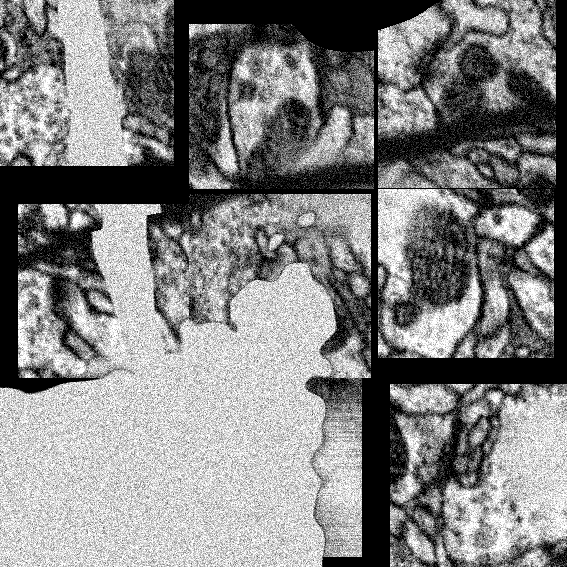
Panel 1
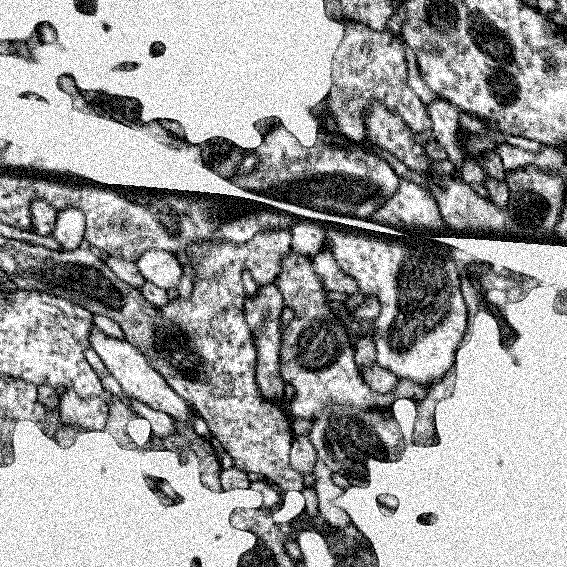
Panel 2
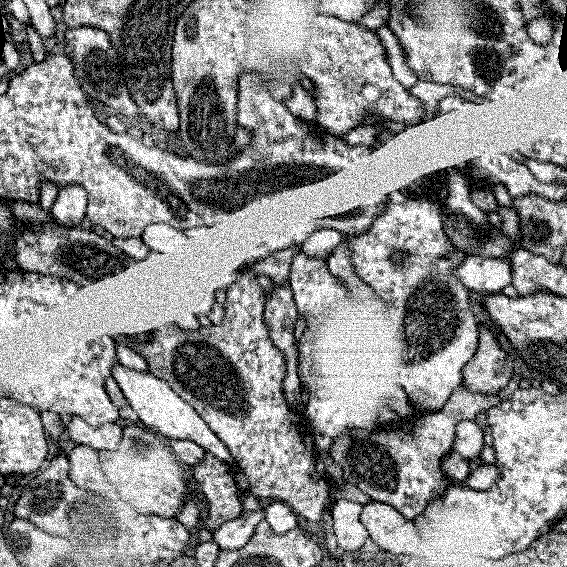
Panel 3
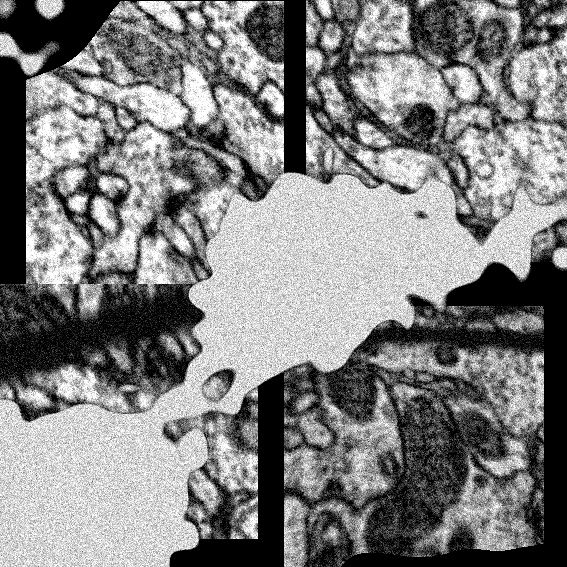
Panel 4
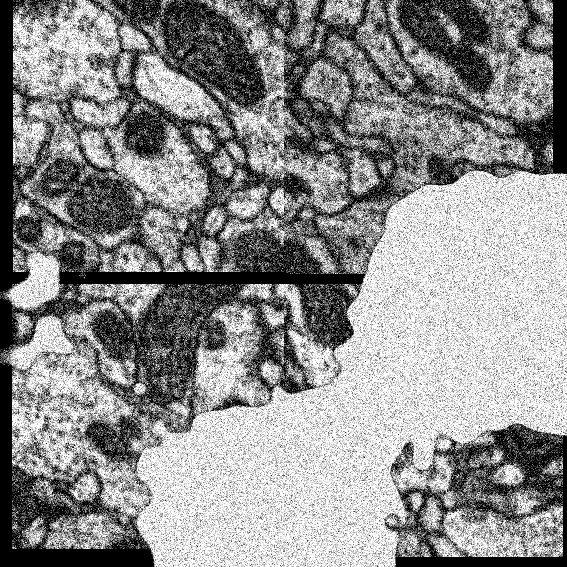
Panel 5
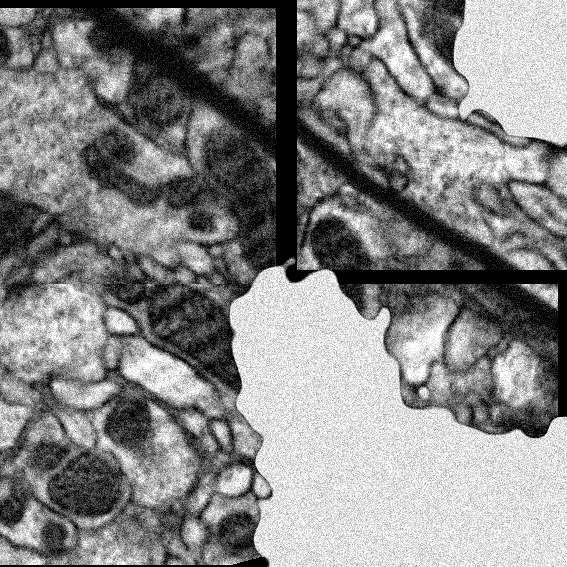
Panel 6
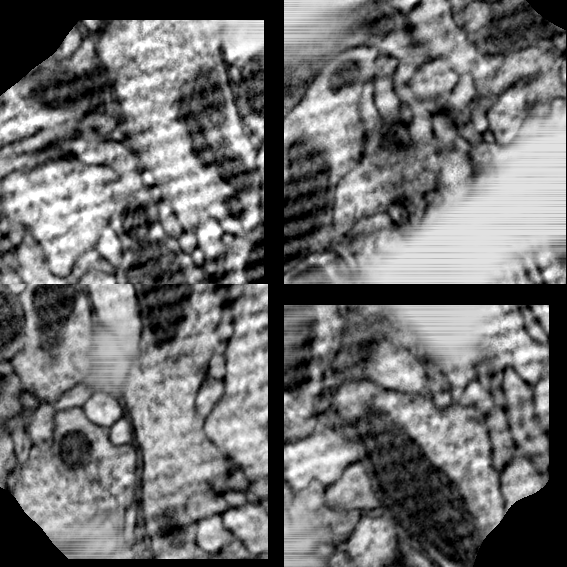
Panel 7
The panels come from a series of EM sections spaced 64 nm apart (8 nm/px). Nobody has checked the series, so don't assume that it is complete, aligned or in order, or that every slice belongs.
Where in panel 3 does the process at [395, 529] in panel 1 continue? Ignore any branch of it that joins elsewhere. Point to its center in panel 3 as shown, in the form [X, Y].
[389, 530]

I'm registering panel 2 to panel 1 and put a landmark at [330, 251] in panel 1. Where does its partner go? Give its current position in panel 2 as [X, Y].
[313, 276]

